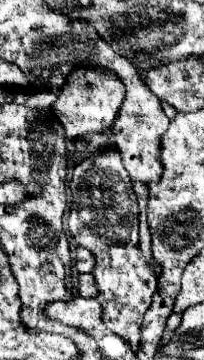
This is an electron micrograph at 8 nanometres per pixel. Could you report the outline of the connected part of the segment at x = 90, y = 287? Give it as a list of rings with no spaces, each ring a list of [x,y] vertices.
[[[81,274],[79,276],[79,294],[85,298],[95,298],[97,296],[97,284],[93,274]]]

